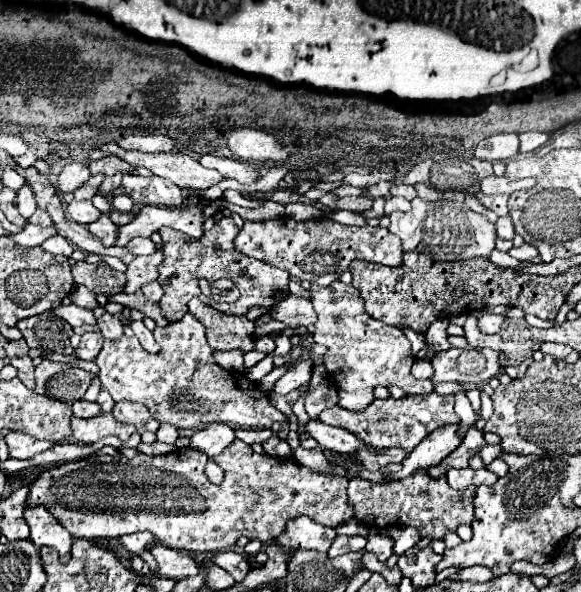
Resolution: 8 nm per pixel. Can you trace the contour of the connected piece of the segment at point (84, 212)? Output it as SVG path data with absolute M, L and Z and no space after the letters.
M71 201L67 205L67 217L75 223L87 225L97 221L101 217L101 211L91 201Z

